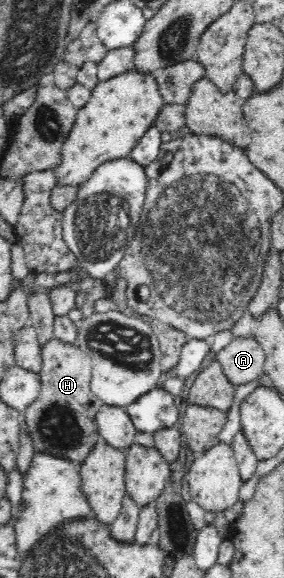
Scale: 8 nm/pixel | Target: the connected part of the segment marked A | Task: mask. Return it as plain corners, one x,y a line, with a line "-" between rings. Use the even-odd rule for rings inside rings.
233,337
231,343
216,354
215,360
234,386
245,385
264,375
266,356
252,338

